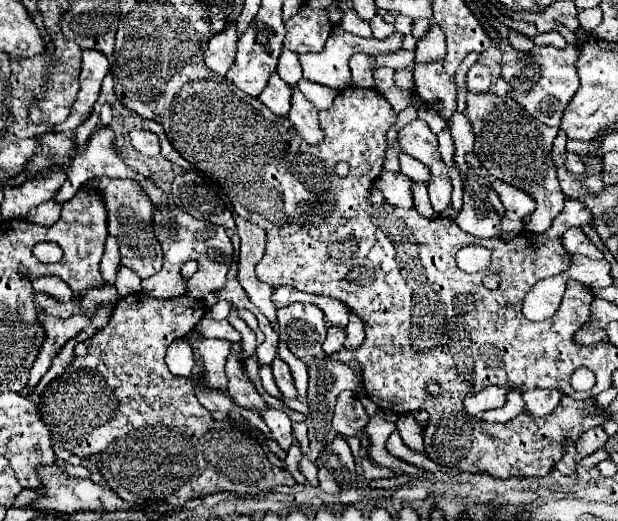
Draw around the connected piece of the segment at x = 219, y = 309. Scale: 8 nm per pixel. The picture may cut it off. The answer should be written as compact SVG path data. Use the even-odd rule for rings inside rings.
M218 301L216 305L212 305L208 309L208 317L214 319L214 321L222 321L228 317L228 311L230 311L230 305L226 301Z

